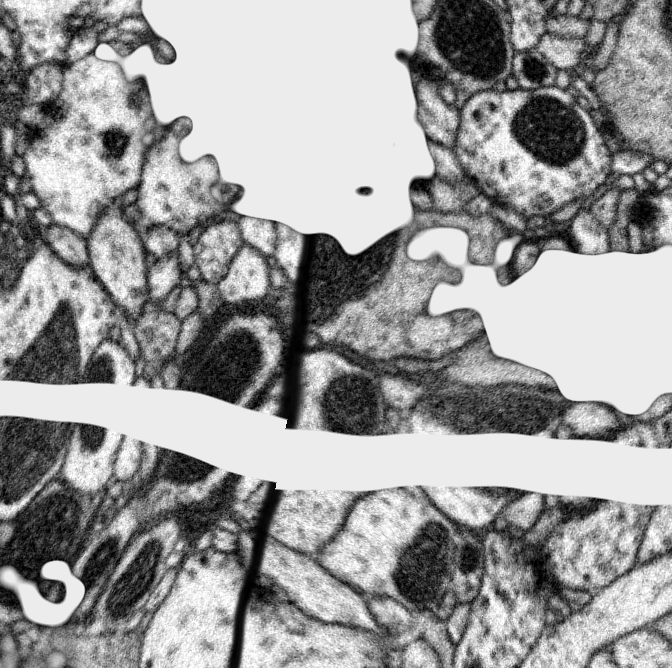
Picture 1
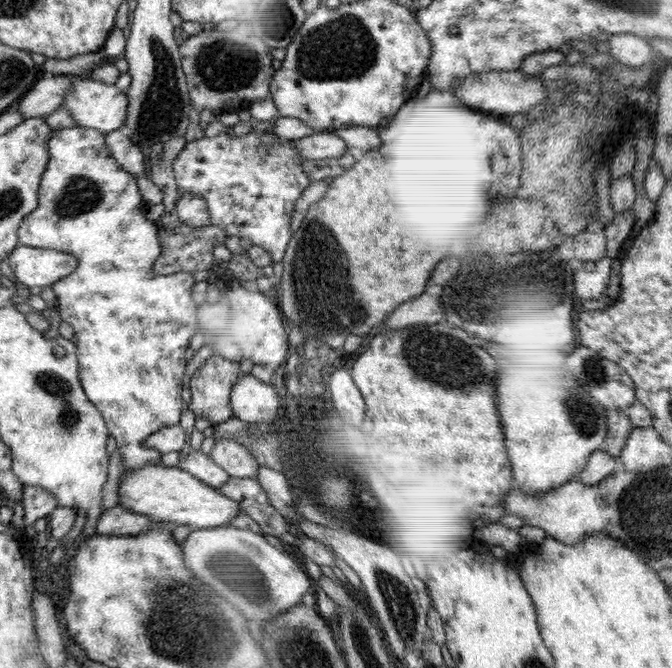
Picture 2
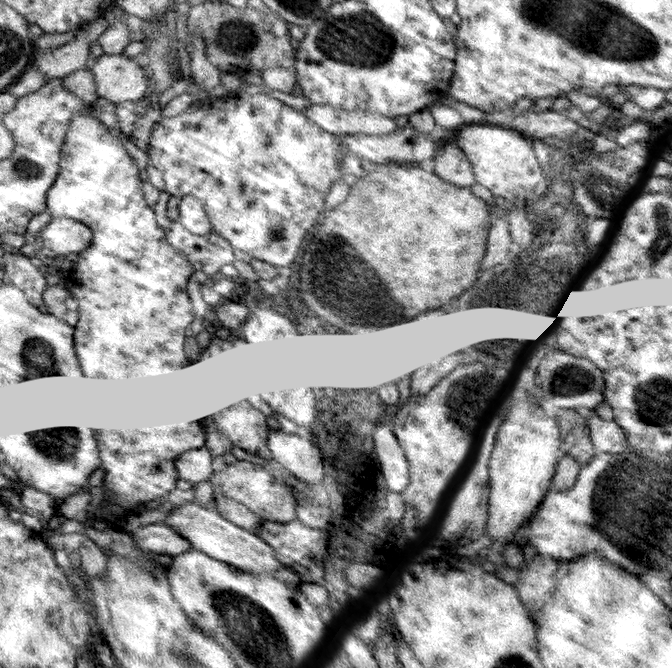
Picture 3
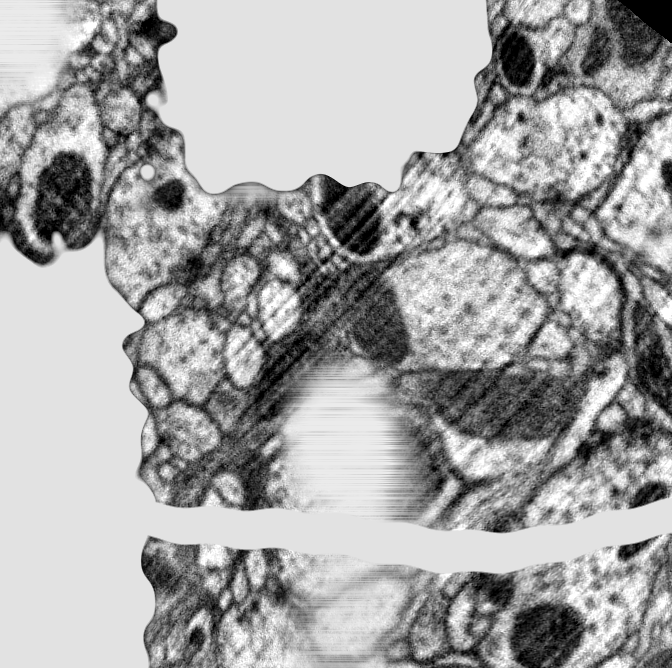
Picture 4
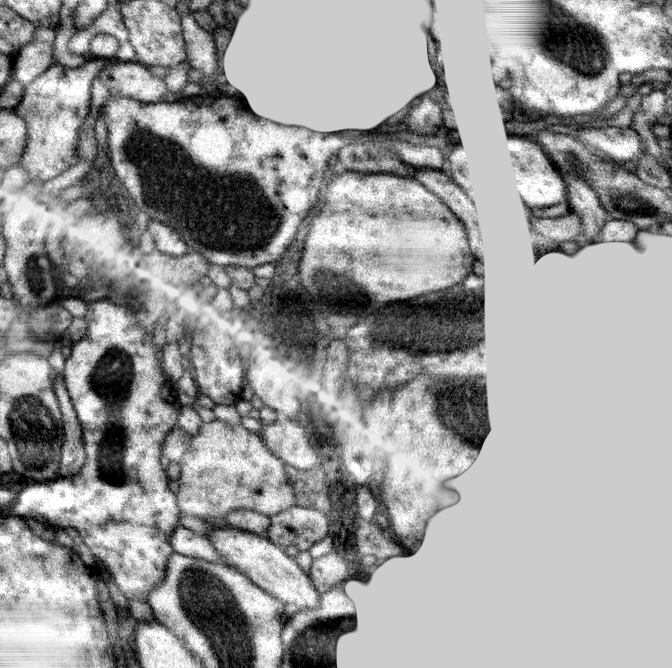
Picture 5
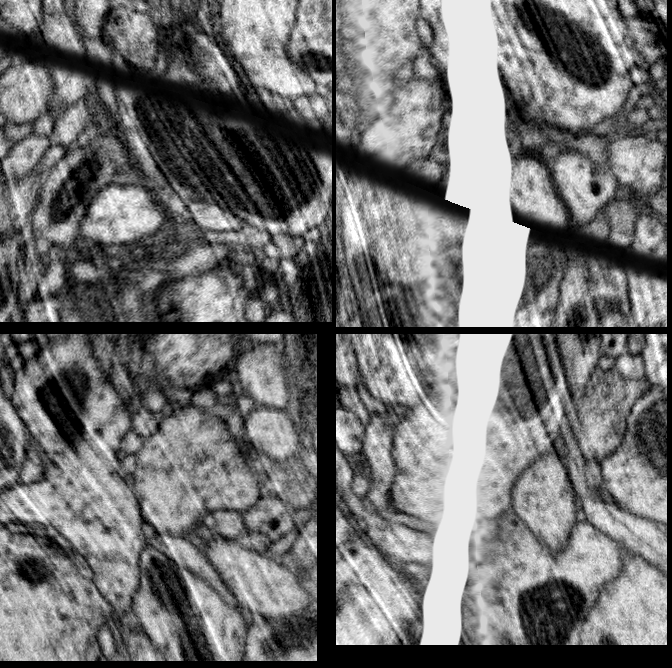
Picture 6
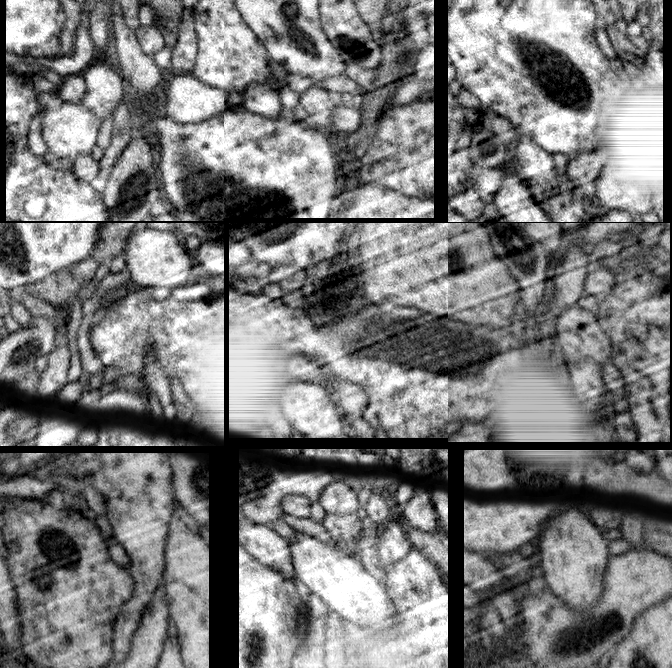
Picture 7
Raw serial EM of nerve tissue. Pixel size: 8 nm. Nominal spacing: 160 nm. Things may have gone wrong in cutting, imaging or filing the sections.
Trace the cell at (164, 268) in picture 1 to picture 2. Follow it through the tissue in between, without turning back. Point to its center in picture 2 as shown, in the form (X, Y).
(203, 467)

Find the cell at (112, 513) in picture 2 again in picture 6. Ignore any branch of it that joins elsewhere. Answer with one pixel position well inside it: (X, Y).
(177, 549)

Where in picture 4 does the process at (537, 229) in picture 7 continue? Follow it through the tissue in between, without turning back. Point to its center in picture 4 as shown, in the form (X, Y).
(593, 297)

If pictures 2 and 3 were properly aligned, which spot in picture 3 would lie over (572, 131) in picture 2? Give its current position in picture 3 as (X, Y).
(575, 144)

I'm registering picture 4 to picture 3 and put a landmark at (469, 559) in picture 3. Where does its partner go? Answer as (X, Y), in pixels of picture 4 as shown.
(299, 609)

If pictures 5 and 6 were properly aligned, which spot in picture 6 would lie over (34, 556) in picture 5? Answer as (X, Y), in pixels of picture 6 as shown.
(5, 547)

